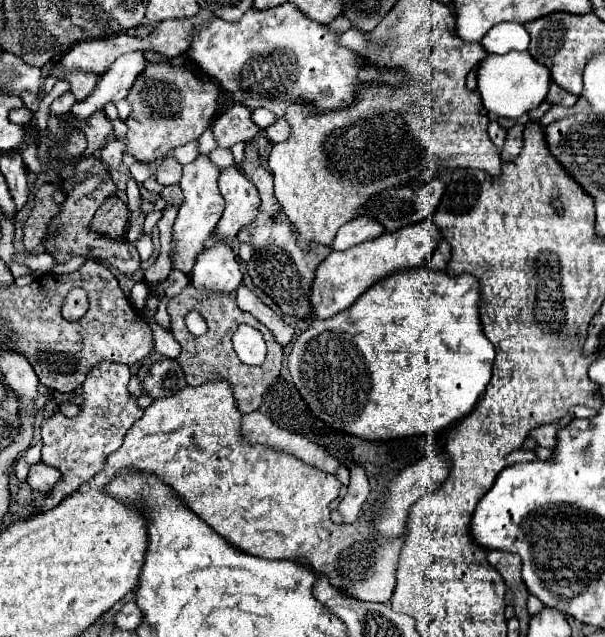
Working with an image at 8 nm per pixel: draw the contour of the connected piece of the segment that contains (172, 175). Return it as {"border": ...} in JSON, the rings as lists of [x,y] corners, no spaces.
{"border":[[[167,156],[167,158],[163,158],[163,160],[155,166],[155,178],[157,178],[159,184],[171,186],[171,184],[177,184],[177,182],[179,182],[181,170],[183,170],[183,166],[181,166],[173,156]]]}

